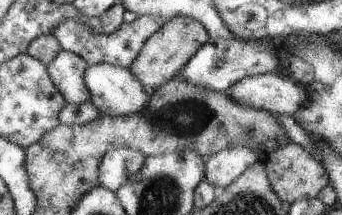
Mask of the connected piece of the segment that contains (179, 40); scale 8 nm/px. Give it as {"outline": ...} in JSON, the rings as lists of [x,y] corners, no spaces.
{"outline":[[[175,17],[167,20],[167,23],[146,40],[139,56],[129,69],[132,75],[152,92],[155,87],[163,86],[178,77],[179,71],[209,39],[207,29],[201,23],[193,21],[191,17]]]}

